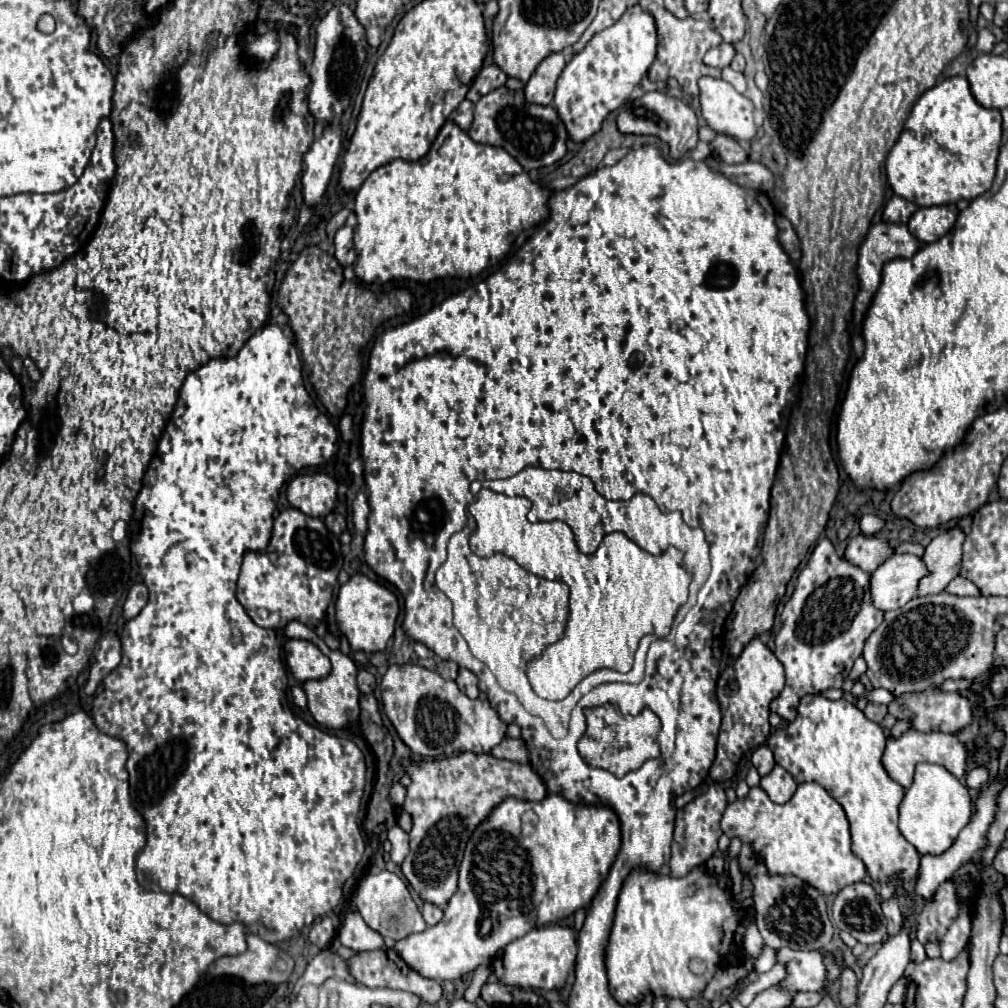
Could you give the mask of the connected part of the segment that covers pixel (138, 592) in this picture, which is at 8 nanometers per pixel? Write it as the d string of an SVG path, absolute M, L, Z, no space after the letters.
M134 584L124 602L124 618L126 620L136 618L146 602L148 602L148 588L144 584Z

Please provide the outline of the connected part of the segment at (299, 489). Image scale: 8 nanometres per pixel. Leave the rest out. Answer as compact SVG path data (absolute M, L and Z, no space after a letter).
M298 474L286 490L288 502L312 518L328 516L336 506L336 482L326 474Z

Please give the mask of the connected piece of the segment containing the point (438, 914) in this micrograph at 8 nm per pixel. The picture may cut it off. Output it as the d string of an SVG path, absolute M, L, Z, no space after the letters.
M424 902L424 908L422 908L422 916L426 920L426 924L438 924L442 920L442 908L436 906L436 904L430 904L430 902Z

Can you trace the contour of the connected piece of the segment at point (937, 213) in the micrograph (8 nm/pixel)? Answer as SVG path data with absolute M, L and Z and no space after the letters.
M956 204L918 208L908 222L908 230L922 244L930 244L930 242L936 242L938 238L942 238L954 226L956 218L958 218Z

